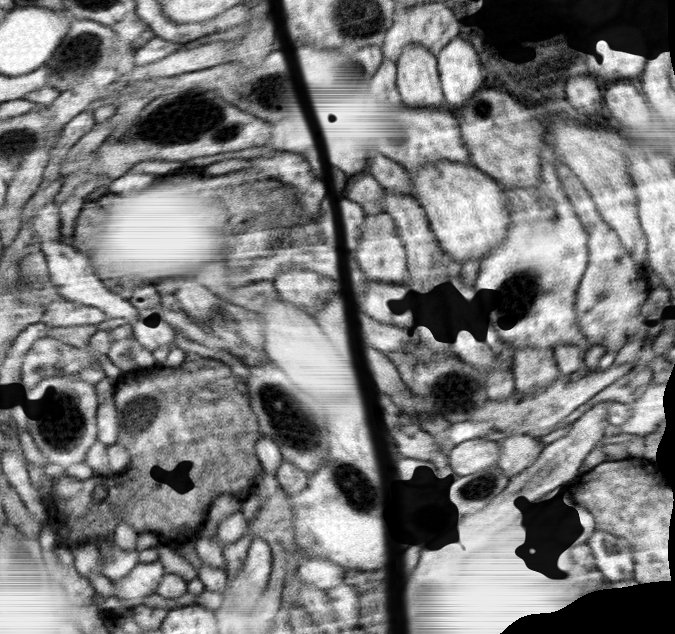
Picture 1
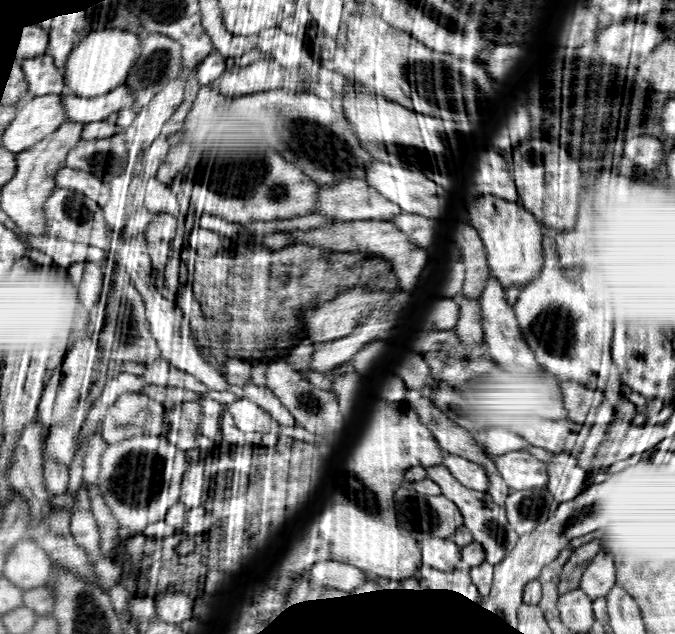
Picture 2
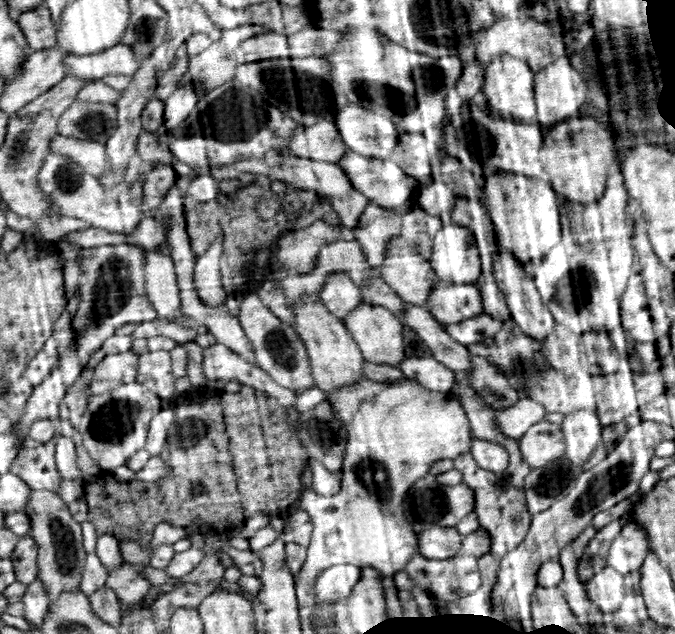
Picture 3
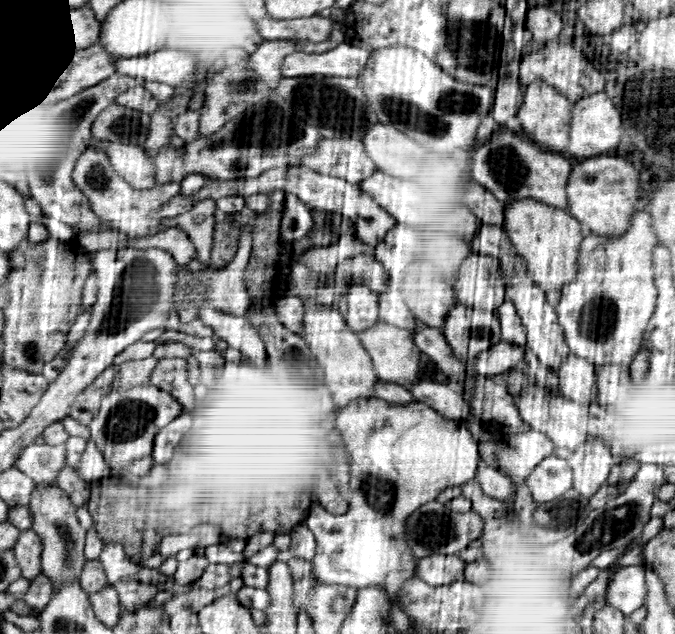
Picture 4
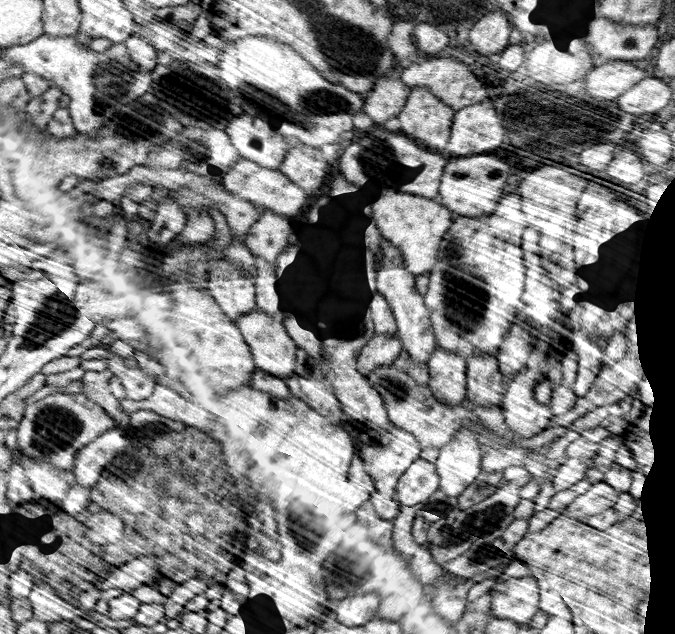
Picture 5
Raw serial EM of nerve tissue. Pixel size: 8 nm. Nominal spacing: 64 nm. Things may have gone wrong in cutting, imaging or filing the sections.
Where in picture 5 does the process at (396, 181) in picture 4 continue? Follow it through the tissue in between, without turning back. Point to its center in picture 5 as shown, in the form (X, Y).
(269, 189)

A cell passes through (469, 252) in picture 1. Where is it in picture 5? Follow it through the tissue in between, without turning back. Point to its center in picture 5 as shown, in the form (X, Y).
(420, 226)

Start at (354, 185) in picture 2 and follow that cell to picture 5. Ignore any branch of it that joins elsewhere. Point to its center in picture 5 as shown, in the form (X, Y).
(204, 152)

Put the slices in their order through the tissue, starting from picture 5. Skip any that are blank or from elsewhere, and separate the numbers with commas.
5, 4, 3, 2, 1

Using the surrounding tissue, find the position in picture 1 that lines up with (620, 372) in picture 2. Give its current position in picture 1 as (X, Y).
(574, 317)

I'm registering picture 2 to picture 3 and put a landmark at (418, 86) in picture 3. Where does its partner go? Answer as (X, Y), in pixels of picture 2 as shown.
(445, 148)

